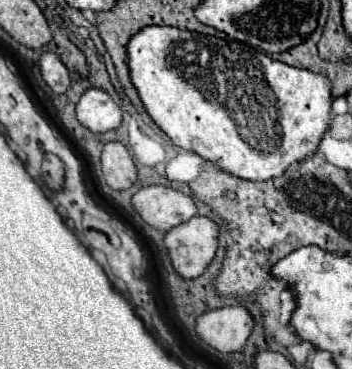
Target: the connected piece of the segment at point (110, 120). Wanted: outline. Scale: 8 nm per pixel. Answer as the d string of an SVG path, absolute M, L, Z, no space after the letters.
M87 89L77 103L77 119L95 133L105 133L121 125L121 109L103 89Z

